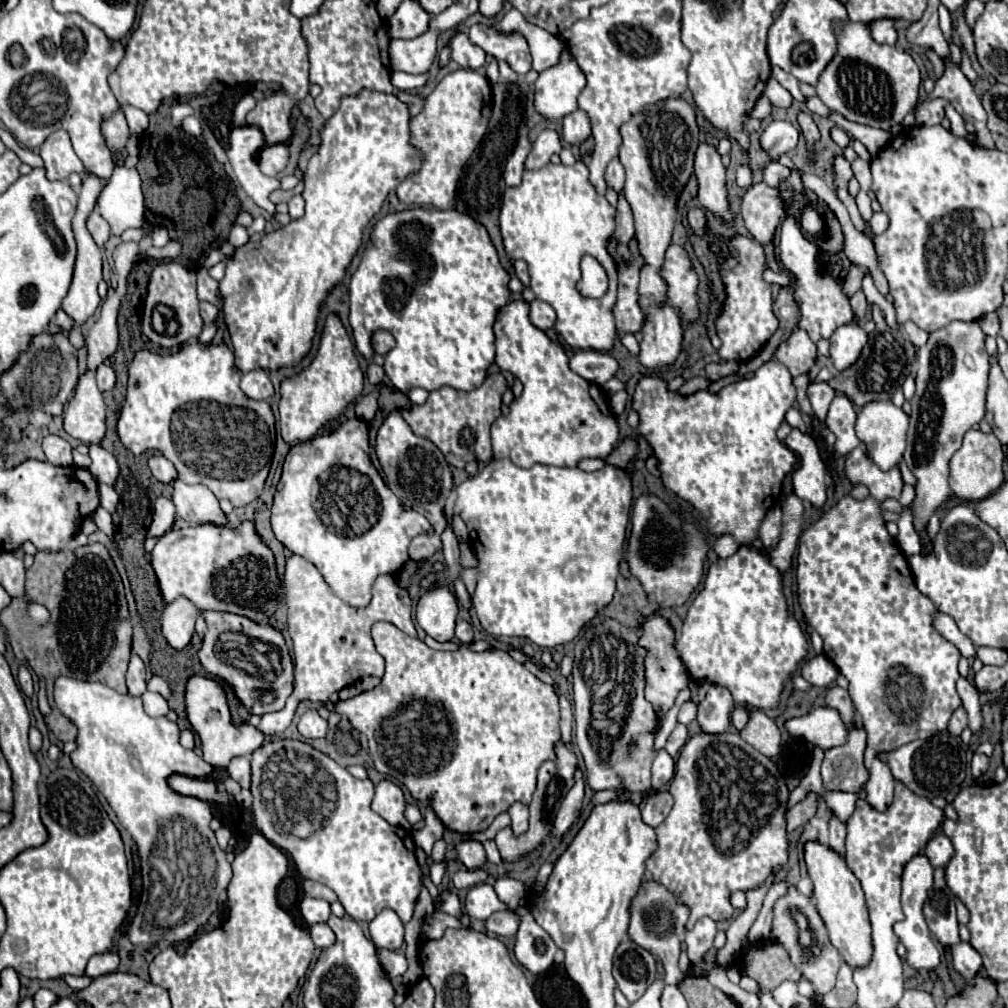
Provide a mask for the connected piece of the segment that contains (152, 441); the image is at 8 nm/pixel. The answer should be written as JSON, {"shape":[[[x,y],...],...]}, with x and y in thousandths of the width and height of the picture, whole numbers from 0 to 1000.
{"shape":[[[189,336],[180,348],[164,354],[138,348],[128,362],[126,394],[116,418],[120,439],[132,451],[140,451],[146,445],[160,447],[174,461],[178,475],[184,479],[201,479],[217,495],[227,495],[233,503],[253,497],[261,487],[273,445],[273,416],[265,398],[247,396],[237,388],[237,372],[231,366],[231,348],[225,342],[199,344]]]}

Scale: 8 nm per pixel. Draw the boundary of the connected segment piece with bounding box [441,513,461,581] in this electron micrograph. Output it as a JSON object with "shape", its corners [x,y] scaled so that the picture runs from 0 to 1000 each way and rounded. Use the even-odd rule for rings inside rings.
{"shape":[[[441,509],[443,513],[443,523],[438,529],[438,537],[439,537],[439,551],[441,551],[441,559],[443,559],[443,570],[447,576],[453,574],[457,561],[455,561],[455,541],[453,541],[453,533],[449,529],[449,513],[445,509]]]}

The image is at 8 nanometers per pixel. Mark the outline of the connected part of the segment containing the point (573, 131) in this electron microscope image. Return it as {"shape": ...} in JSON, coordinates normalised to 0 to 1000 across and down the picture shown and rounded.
{"shape":[[[572,108],[572,110],[564,112],[563,116],[559,116],[557,124],[559,124],[557,126],[557,138],[563,144],[576,144],[586,134],[584,118],[582,118],[580,110],[576,110],[576,108]]]}

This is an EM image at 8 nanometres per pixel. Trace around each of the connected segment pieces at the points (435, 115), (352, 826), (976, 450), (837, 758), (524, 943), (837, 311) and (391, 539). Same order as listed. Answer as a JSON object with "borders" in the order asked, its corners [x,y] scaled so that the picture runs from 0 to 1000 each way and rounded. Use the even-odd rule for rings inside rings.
{"borders":[[[[453,68],[438,78],[432,90],[422,98],[422,108],[408,120],[408,142],[420,150],[420,166],[394,186],[398,201],[451,207],[451,191],[459,166],[483,130],[485,94],[487,82],[475,70]]],[[[273,733],[253,743],[253,747],[249,747],[249,767],[251,767],[249,787],[251,787],[253,818],[271,838],[285,844],[291,850],[299,870],[328,880],[334,886],[342,904],[352,914],[368,914],[382,900],[390,902],[400,916],[408,914],[410,900],[418,884],[418,864],[412,852],[412,836],[402,822],[388,820],[380,811],[368,805],[366,799],[370,793],[370,777],[366,773],[350,771],[342,761],[334,759],[328,751],[295,733]],[[277,743],[291,743],[297,749],[309,749],[332,773],[332,789],[334,789],[332,803],[320,814],[318,822],[314,822],[305,832],[297,832],[291,826],[287,828],[277,826],[259,791],[257,779],[259,779],[261,759]]],[[[961,426],[955,434],[953,445],[943,453],[941,483],[955,497],[973,497],[973,495],[981,493],[995,479],[995,465],[993,465],[995,453],[997,453],[995,443],[985,430],[979,432],[971,426]]],[[[856,721],[844,723],[840,737],[818,745],[818,753],[814,757],[818,785],[854,785],[854,781],[860,777],[862,767],[856,759],[858,731]]],[[[519,900],[515,904],[521,906],[517,910],[517,918],[511,930],[511,949],[523,963],[535,967],[549,957],[553,938],[549,936],[545,926],[529,914],[525,902]]],[[[781,215],[775,223],[773,257],[779,263],[779,267],[789,271],[789,279],[791,279],[789,297],[795,303],[793,324],[797,324],[803,330],[805,338],[811,340],[813,336],[822,336],[824,330],[838,318],[844,318],[846,311],[844,311],[842,297],[834,289],[834,279],[828,279],[814,265],[811,265],[809,255],[811,255],[811,243],[795,229],[789,215]]],[[[344,416],[338,418],[328,430],[314,432],[289,443],[275,479],[269,505],[269,523],[273,533],[287,547],[299,551],[316,564],[334,592],[350,602],[362,602],[368,596],[370,576],[380,568],[394,568],[406,555],[404,543],[408,535],[422,529],[428,521],[418,509],[404,505],[380,479],[376,467],[368,459],[364,420],[358,416]]]]}

